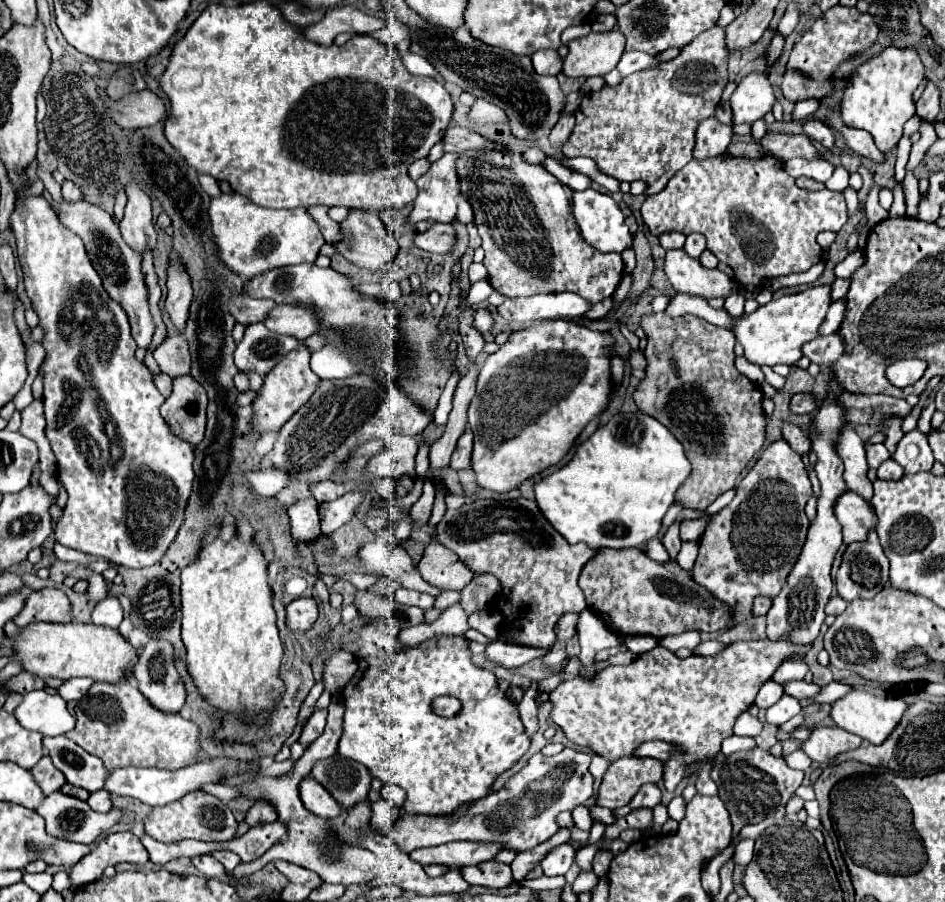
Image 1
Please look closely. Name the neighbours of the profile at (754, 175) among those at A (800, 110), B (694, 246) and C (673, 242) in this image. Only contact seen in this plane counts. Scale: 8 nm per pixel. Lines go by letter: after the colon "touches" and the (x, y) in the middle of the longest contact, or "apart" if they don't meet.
A: apart
B: touches (700, 233)
C: touches (672, 230)

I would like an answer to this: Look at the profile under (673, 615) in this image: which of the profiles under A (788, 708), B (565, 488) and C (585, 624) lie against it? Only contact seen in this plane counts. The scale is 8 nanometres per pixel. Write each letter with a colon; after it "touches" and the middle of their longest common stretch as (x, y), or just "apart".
A: apart
B: touches (618, 548)
C: touches (603, 620)

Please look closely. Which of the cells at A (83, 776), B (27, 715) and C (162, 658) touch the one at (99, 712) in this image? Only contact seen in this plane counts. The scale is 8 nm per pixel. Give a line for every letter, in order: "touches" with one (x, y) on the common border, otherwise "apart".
A: touches (87, 751)
B: touches (74, 725)
C: touches (155, 705)

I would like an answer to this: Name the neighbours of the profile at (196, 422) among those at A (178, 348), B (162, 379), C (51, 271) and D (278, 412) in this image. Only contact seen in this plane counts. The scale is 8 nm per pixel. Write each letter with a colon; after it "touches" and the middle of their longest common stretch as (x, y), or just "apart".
A: touches (181, 375)
B: touches (171, 388)
C: touches (169, 429)
D: apart

